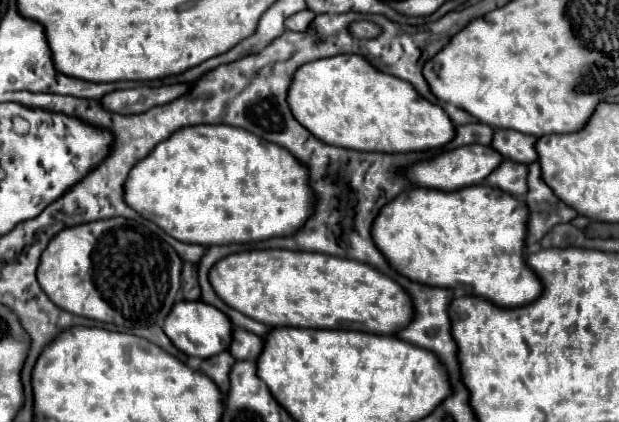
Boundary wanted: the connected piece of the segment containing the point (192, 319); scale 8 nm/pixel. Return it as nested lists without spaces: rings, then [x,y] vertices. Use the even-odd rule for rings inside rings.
[[[202,300],[178,302],[166,316],[162,328],[178,350],[182,350],[188,356],[198,356],[198,358],[210,358],[224,352],[230,344],[230,332],[232,332],[232,324],[228,316]]]

